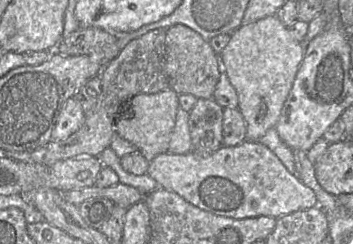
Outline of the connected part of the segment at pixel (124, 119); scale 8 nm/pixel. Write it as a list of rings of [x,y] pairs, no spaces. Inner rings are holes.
[[[172,89],[154,94],[139,94],[124,102],[115,117],[115,136],[119,136],[134,144],[138,152],[148,161],[159,154],[168,152],[169,142],[176,122],[176,114],[180,107],[179,95]]]

